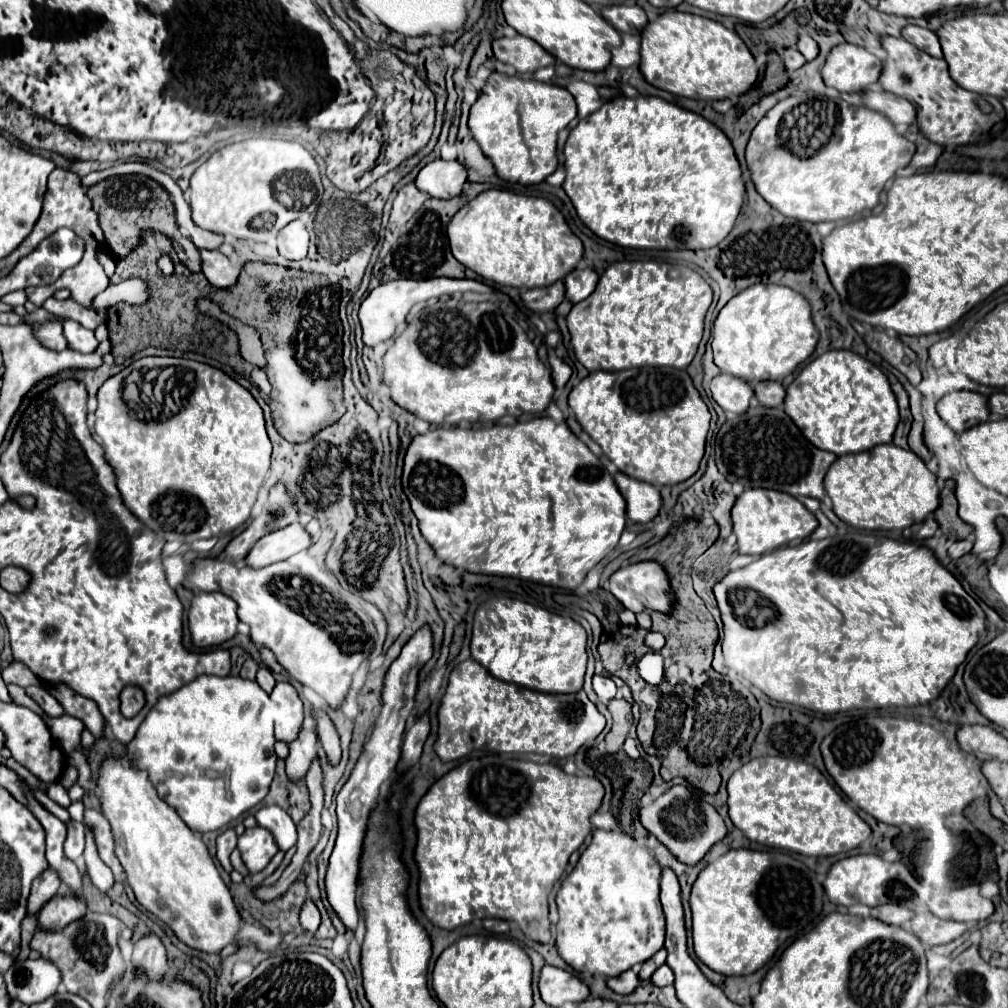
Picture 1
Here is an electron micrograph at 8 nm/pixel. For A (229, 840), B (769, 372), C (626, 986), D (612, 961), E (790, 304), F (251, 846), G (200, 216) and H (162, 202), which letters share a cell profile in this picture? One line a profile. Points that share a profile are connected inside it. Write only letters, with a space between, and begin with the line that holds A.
A
B E
C
D
F
G
H

